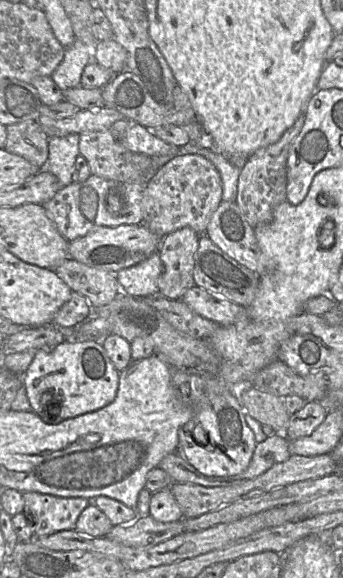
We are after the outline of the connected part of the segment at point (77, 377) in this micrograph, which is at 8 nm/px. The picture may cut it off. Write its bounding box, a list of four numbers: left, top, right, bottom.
[22,340,119,424]

